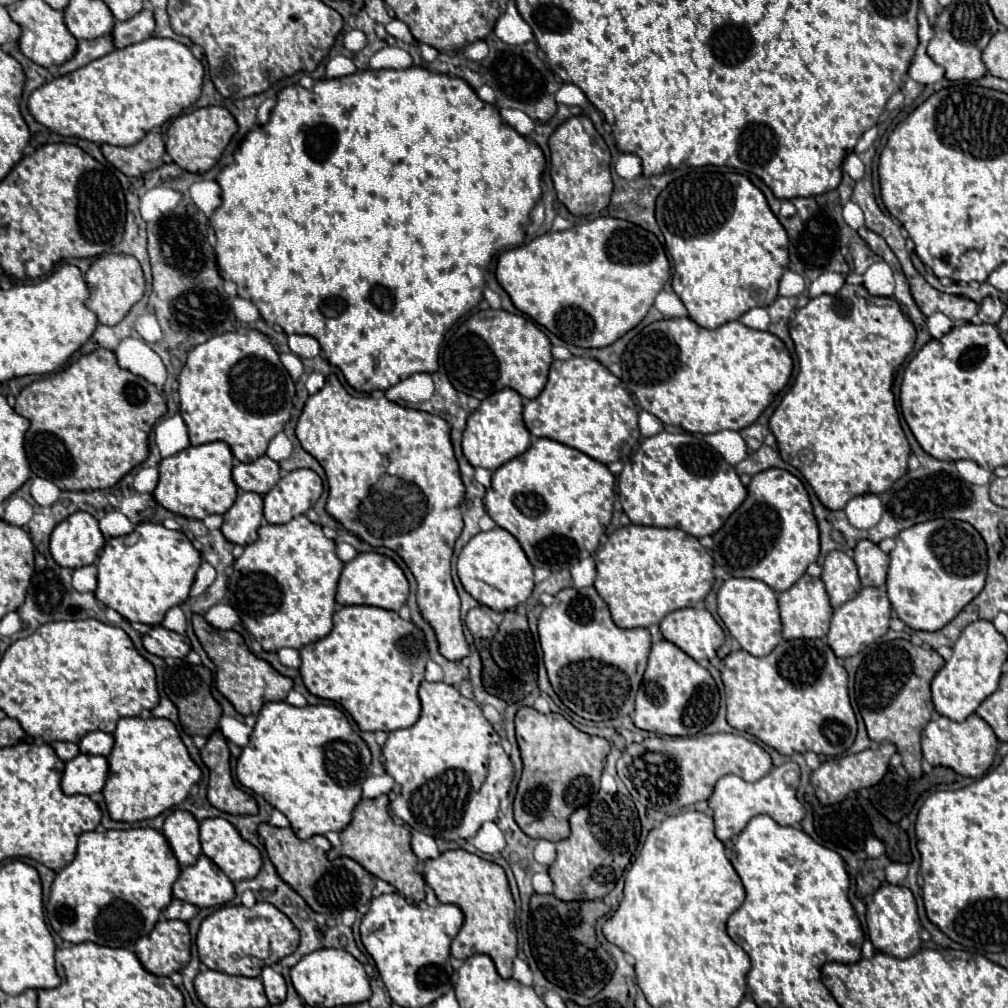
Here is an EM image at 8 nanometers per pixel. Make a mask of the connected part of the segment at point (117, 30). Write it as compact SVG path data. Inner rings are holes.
M141 11L139 15L135 15L135 17L131 17L129 21L123 21L123 23L117 21L113 31L111 31L113 45L117 49L123 49L127 45L145 41L147 37L151 37L153 27L155 27L155 21L153 21L151 11Z

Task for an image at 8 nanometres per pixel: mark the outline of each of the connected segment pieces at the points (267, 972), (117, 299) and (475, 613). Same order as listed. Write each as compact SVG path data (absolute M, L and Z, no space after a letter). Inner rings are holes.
M263 967L261 981L263 981L263 987L265 987L265 995L269 999L269 1005L281 1003L285 999L287 987L285 987L285 979L281 977L281 973L277 973L271 967Z
M105 255L99 257L89 271L85 273L89 297L87 297L87 309L91 309L99 323L103 325L117 325L127 311L143 297L145 293L145 279L143 271L137 263L137 259L131 259L131 255Z
M475 607L467 613L467 629L475 635L475 637L483 637L483 639L491 639L497 633L497 625L491 621L491 617L487 615L487 611L483 607Z

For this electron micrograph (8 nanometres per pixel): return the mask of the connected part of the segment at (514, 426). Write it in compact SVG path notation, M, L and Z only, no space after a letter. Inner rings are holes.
M511 389L497 391L489 395L487 399L483 399L481 405L467 417L467 425L465 425L463 439L461 439L465 459L473 467L497 469L503 463L511 461L513 457L521 455L531 445L531 433L527 431L521 419L521 411L523 411L521 395Z

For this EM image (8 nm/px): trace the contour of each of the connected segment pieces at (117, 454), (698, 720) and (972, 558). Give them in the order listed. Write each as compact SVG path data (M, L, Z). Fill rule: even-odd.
M97 349L71 363L67 369L33 381L27 385L15 403L15 413L29 419L31 427L25 435L25 453L31 471L55 483L63 491L85 491L85 489L107 489L113 487L123 475L147 459L147 437L155 421L167 411L165 397L155 385L143 377L133 375L117 365L115 353L109 349Z
M665 639L651 645L649 665L635 699L635 727L657 735L697 735L715 719L719 691L711 673Z
M933 519L933 521L925 521L925 523L917 523L905 531L901 531L897 537L895 537L895 549L889 553L889 571L887 571L887 595L889 595L889 601L891 601L891 607L893 611L897 613L897 617L911 629L919 629L919 631L939 631L943 629L973 597L977 597L985 585L985 577L987 577L987 549L985 549L985 541L983 537L969 525L969 523L963 523L963 521L951 521L951 519Z

